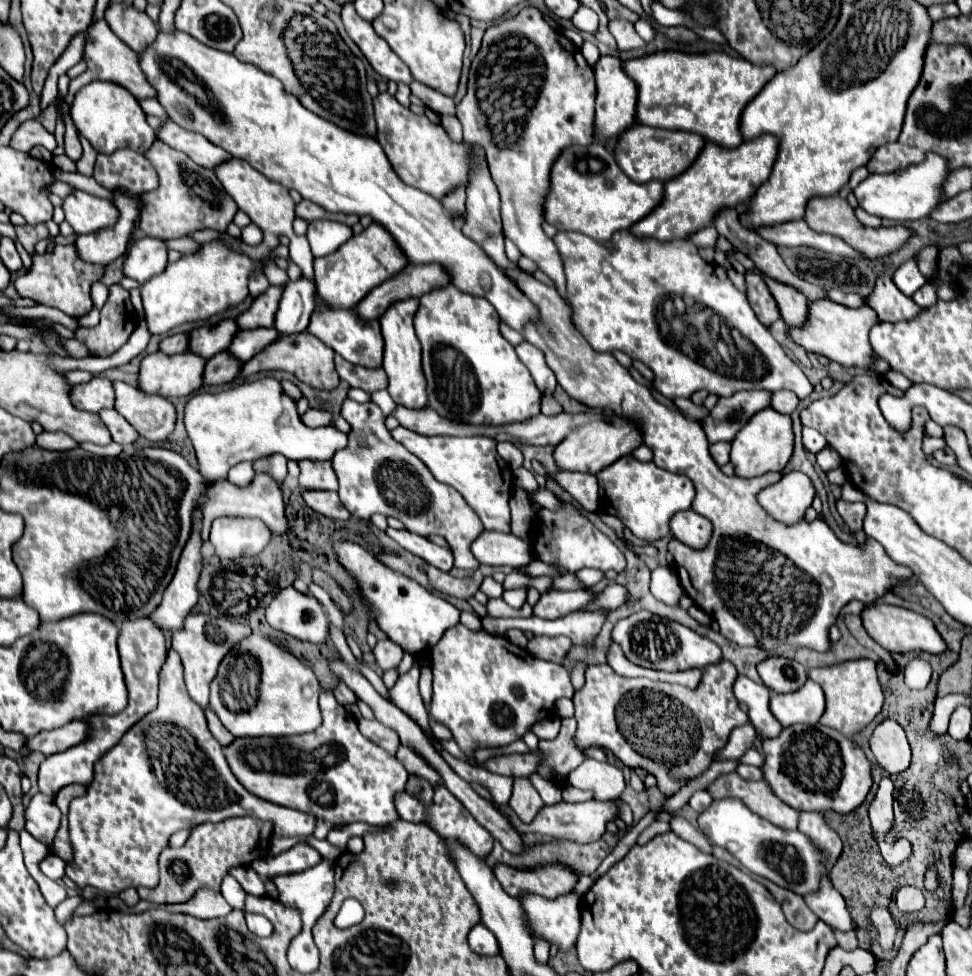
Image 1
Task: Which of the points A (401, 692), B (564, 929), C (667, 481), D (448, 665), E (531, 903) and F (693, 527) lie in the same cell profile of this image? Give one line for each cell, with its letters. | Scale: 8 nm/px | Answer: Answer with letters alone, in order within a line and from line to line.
A
B E
C
D
F

